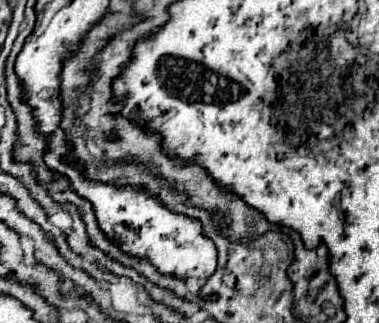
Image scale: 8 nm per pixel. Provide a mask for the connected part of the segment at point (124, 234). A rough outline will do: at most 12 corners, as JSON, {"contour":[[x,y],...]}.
{"contour":[[87,186],[99,230],[171,278],[207,280],[201,224],[135,188]]}

